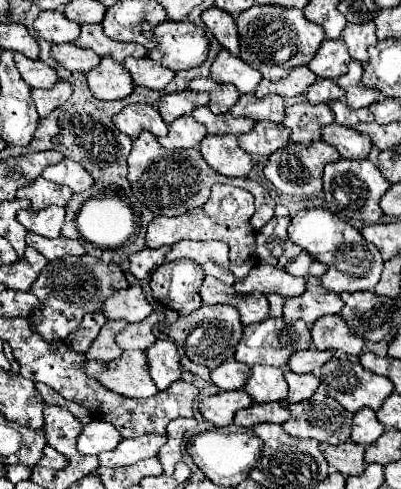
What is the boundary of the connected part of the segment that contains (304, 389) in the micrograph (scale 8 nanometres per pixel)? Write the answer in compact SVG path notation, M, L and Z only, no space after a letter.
M285 368L285 378L289 382L289 396L287 402L301 402L315 394L319 388L319 378L313 374L295 374Z

